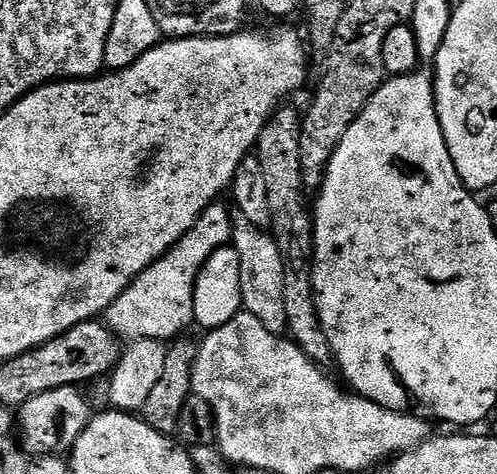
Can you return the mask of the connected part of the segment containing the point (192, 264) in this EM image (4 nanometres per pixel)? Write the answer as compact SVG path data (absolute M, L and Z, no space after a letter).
M223 202L211 204L201 218L168 252L143 271L111 304L105 323L124 341L153 338L170 342L182 337L187 327L195 324L193 294L199 272L218 248L226 248L233 240L233 212Z

